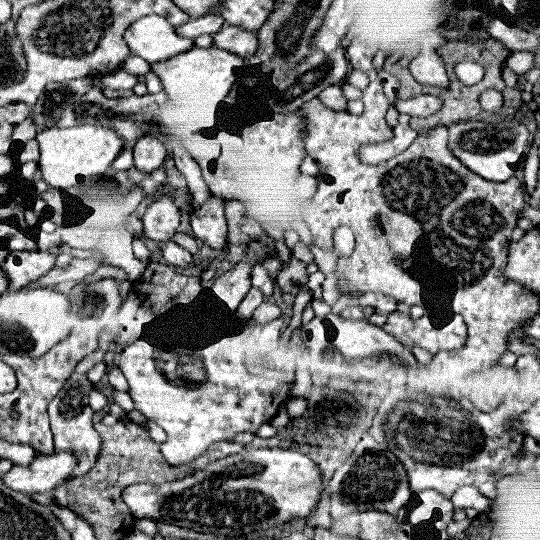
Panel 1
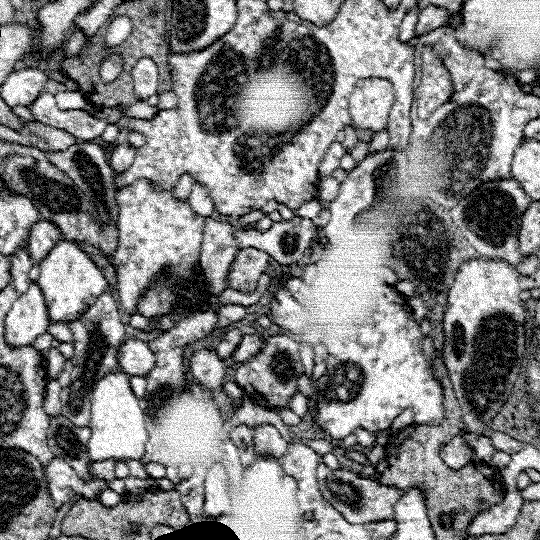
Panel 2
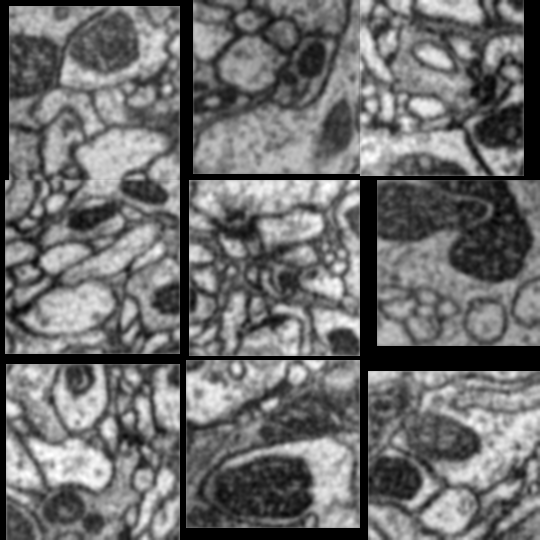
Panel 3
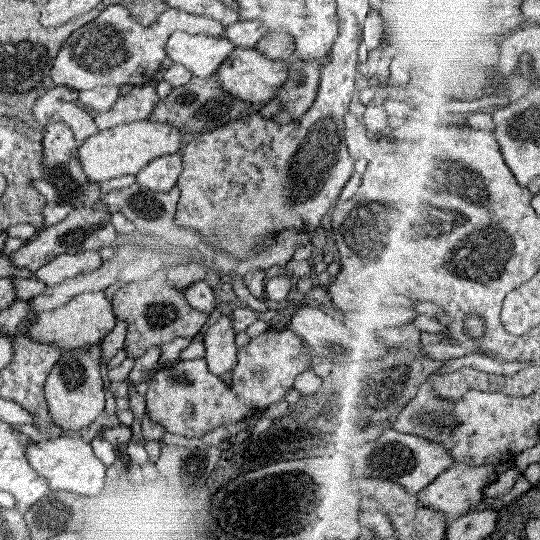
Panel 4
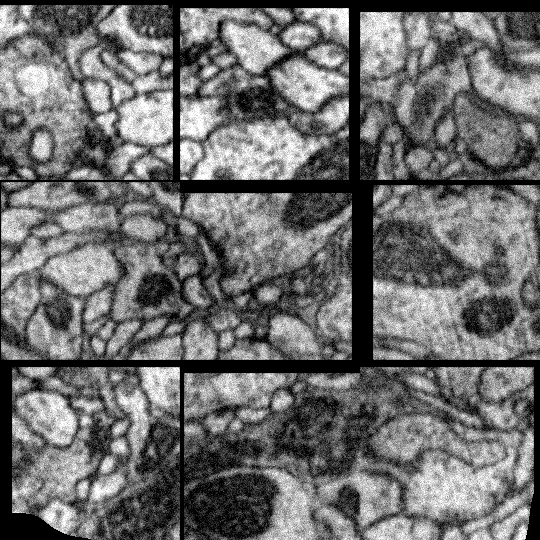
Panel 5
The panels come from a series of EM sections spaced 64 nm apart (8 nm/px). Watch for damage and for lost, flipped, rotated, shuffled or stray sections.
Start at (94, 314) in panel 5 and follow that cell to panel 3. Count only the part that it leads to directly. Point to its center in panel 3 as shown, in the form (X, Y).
(130, 311)

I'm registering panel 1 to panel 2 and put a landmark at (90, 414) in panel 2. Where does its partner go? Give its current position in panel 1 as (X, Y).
(84, 124)

